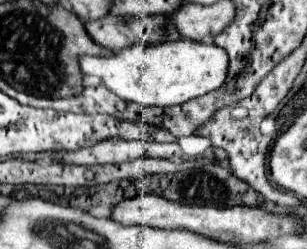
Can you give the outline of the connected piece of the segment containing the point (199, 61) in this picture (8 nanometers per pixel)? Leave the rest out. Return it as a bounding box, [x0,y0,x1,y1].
[80,38,228,106]

